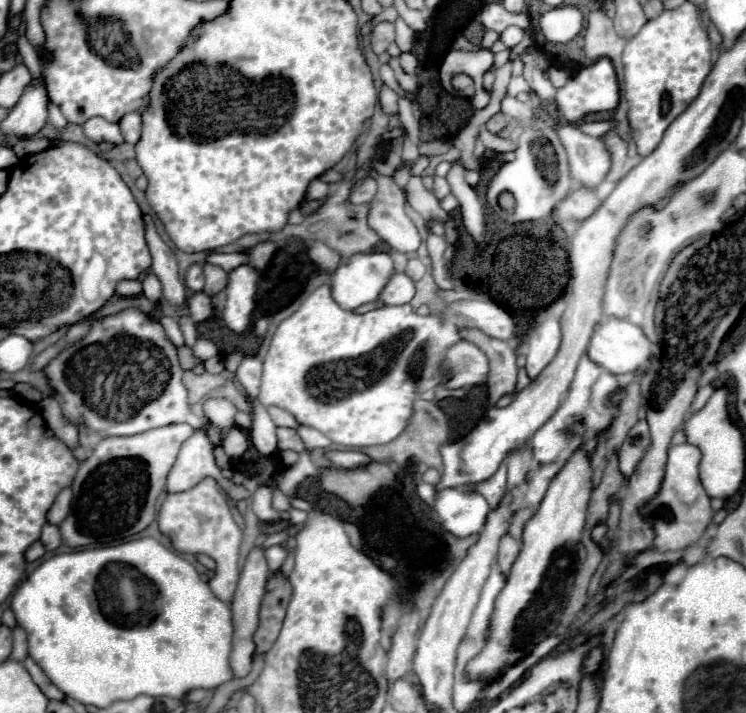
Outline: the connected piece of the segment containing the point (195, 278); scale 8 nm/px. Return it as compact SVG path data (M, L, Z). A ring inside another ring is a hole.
M192 264L186 272L186 286L192 290L202 290L204 288L204 266L202 264Z

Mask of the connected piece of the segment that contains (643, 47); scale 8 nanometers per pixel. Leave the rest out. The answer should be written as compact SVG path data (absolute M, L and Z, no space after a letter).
M684 2L674 10L664 10L630 38L622 56L624 98L628 102L630 136L640 156L648 156L658 146L670 122L698 96L704 78L712 70L710 56L712 44L692 2Z

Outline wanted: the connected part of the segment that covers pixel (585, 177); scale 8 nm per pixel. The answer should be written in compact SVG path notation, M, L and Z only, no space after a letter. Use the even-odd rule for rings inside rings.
M556 126L556 132L566 148L572 178L580 186L598 186L612 166L612 156L604 140L588 136L572 126Z

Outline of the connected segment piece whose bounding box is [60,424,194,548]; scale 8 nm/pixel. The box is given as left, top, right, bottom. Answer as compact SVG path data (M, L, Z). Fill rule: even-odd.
M174 424L164 428L154 428L150 432L124 436L124 438L104 438L96 444L90 458L84 460L72 482L72 516L60 524L62 538L72 546L86 546L102 538L124 536L130 538L142 532L154 520L154 504L164 492L166 474L170 472L180 446L194 434L188 424ZM80 514L92 520L92 526L78 522Z

